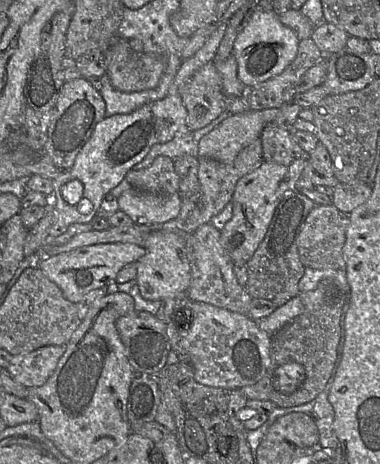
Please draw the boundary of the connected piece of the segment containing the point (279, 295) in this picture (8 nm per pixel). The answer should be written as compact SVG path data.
M297 190L281 198L264 239L247 262L246 290L252 299L269 300L278 308L300 294L298 284L305 266L299 258L297 240L308 214L317 205Z

